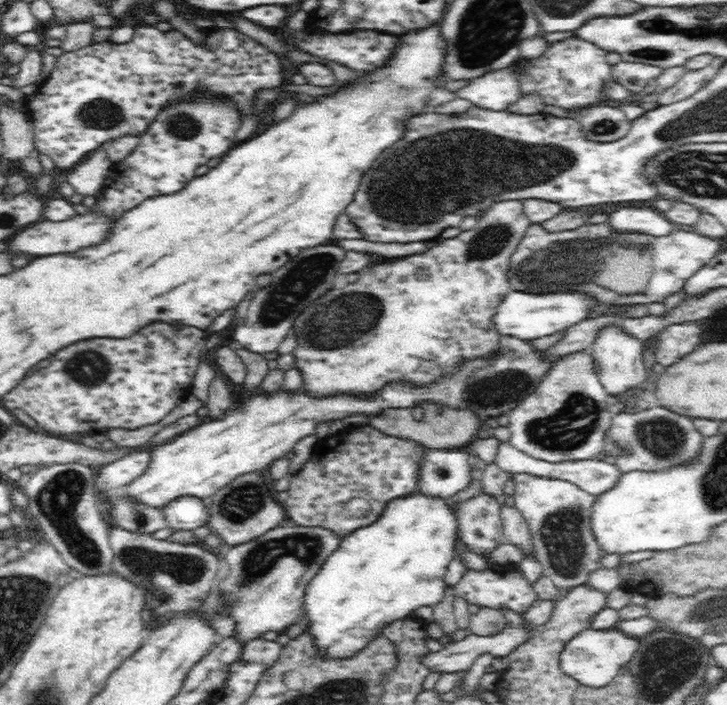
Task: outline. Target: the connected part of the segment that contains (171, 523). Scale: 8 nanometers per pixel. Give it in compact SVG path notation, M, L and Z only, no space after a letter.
M196 496L176 498L163 506L168 527L176 530L193 530L210 520L209 507Z

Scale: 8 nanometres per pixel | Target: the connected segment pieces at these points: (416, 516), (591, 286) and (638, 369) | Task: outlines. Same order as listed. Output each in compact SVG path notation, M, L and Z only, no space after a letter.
M416 492L390 501L376 522L354 529L323 562L318 574L306 586L302 613L308 616L307 630L320 659L355 657L394 621L412 615L420 606L438 604L444 596L446 568L456 554L459 524L455 511L444 499Z
M608 222L599 224L582 225L577 229L550 231L546 230L541 223L532 223L524 238L520 241L516 250L509 258L510 268L507 272L510 290L532 294L548 293L582 293L588 299L594 299L598 303L614 307L628 307L630 305L644 305L650 303L664 303L665 298L678 293L682 284L682 278L678 278L676 270L658 270L655 268L654 258L650 248L628 242L610 240L610 236L624 236L638 238L641 232L620 232Z
M610 323L598 332L591 349L593 360L600 367L600 383L609 394L620 394L629 389L638 387L646 380L646 368L644 367L644 342L636 339L634 335L626 333L626 329L620 323Z

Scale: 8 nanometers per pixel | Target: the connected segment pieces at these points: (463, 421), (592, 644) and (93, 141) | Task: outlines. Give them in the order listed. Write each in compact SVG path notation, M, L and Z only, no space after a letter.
M420 403L419 407L425 412L421 421L413 417L409 408L389 408L370 418L366 425L386 437L410 440L428 449L454 450L472 442L476 438L478 427L482 424L480 416L474 414L472 410L450 409L450 407L438 407L438 405L426 403Z
M617 628L608 630L586 629L577 634L561 652L559 663L564 674L574 678L576 683L590 688L604 688L613 684L616 674L628 666L630 659L638 650L639 639L624 634Z
M135 27L133 37L131 41L127 43L113 43L112 41L106 40L102 43L93 42L91 45L80 48L80 50L64 51L63 54L57 58L55 67L51 70L47 80L31 90L30 104L26 104L26 109L29 109L26 113L30 115L33 124L34 146L40 153L49 156L56 167L59 166L63 169L80 163L93 151L101 149L101 146L107 142L130 135L140 138L164 109L178 106L180 102L196 102L198 97L212 97L214 100L229 100L240 113L246 114L246 116L252 116L252 114L256 114L256 108L258 108L256 92L261 93L263 90L277 89L282 85L288 84L288 80L290 80L282 76L284 68L282 68L280 59L281 58L278 58L276 54L272 54L270 50L266 50L262 44L258 44L256 40L248 38L246 34L242 34L242 32L238 32L238 30L226 30L226 28L206 34L204 44L196 44L196 42L192 42L190 38L186 38L186 36L184 36L182 32L178 32L178 30L160 32L160 30L156 30L154 27Z

